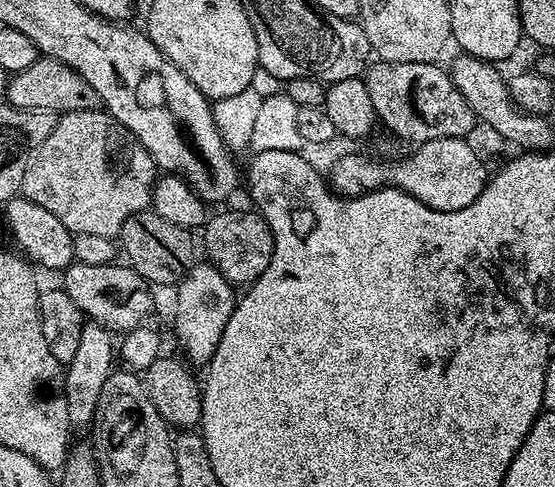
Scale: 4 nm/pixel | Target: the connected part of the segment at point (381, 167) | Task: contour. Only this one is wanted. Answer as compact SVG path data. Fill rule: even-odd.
M443 138L419 143L413 154L400 158L397 162L379 162L364 154L344 154L332 166L330 186L337 195L356 198L375 190L401 190L414 200L426 204L438 212L458 212L478 196L482 196L484 185L488 183L490 170L484 167L482 159L476 155L471 141L463 138Z

